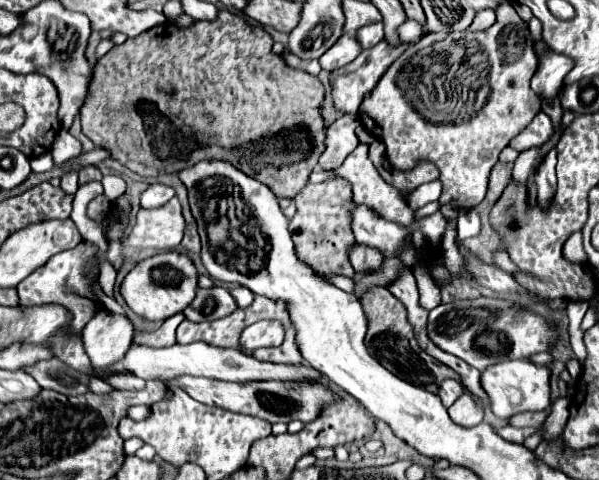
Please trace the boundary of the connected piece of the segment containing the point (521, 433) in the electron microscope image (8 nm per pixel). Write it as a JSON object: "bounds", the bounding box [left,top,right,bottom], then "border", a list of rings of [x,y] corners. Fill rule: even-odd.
{"bounds":[497,426,539,444],"border":[[[503,426],[497,432],[499,432],[499,436],[503,436],[509,442],[523,444],[523,440],[529,438],[529,436],[533,436],[533,434],[537,434],[539,428],[511,428],[511,426]]]}

